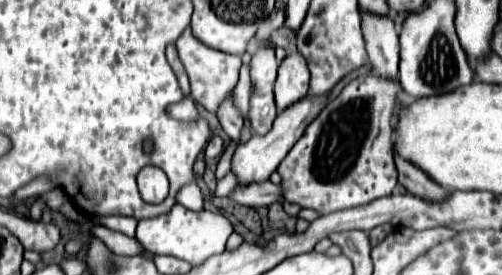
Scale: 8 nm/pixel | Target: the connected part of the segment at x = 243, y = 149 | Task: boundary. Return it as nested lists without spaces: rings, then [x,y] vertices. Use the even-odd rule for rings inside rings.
[[[315,96],[315,100],[307,98],[299,104],[291,104],[291,108],[287,108],[287,112],[277,114],[271,130],[265,136],[251,136],[251,140],[247,144],[239,144],[233,154],[233,172],[237,174],[237,182],[251,184],[251,182],[269,180],[269,176],[277,170],[279,162],[287,156],[291,146],[295,146],[295,142],[303,136],[305,128],[311,124],[311,120],[315,120],[315,116],[327,106],[327,100],[329,100],[329,96]]]

